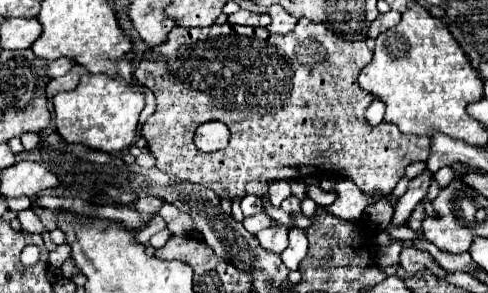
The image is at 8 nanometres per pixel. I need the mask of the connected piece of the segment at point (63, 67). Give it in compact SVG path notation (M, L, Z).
M56 59L56 61L50 61L50 63L46 65L46 77L50 77L50 79L62 77L62 75L66 75L66 73L70 71L72 65L74 65L74 63L68 61L68 59Z

